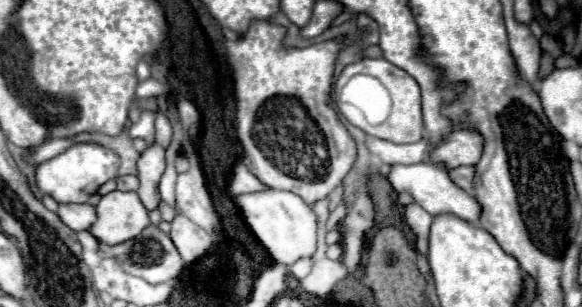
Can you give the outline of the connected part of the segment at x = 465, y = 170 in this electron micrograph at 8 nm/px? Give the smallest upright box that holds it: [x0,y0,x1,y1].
[450,167,474,193]

